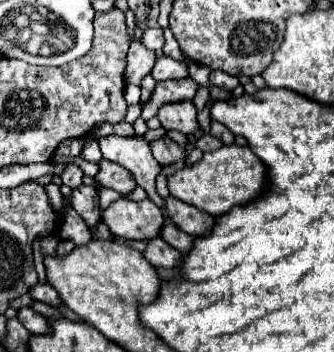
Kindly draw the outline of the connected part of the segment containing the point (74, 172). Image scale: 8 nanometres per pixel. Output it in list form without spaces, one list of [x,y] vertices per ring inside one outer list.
[[[67,165],[65,171],[61,173],[61,181],[63,181],[67,187],[71,187],[71,189],[79,187],[79,185],[81,185],[81,179],[83,179],[83,171],[81,171],[77,165]]]

